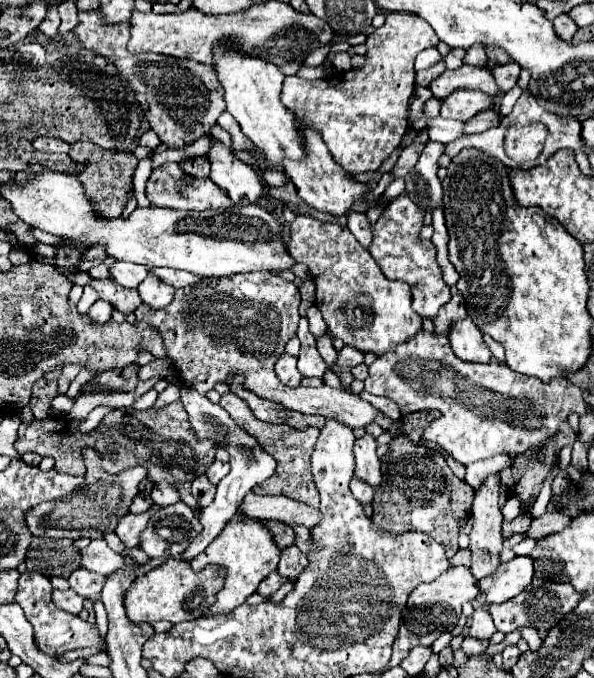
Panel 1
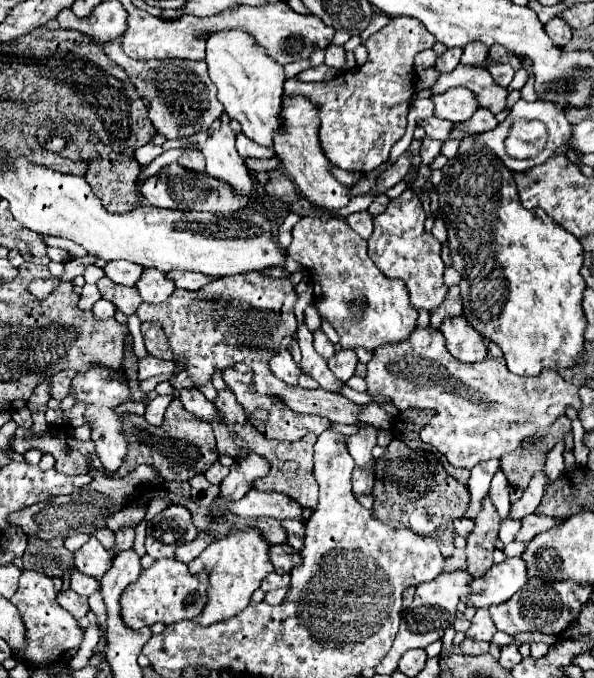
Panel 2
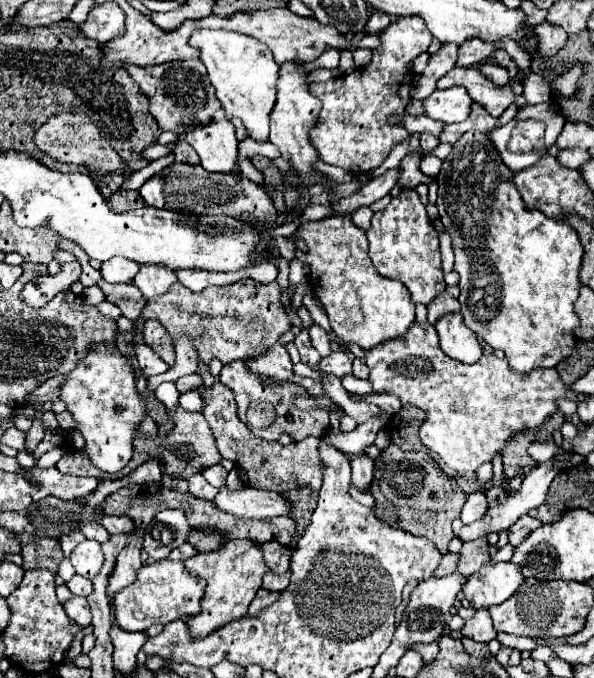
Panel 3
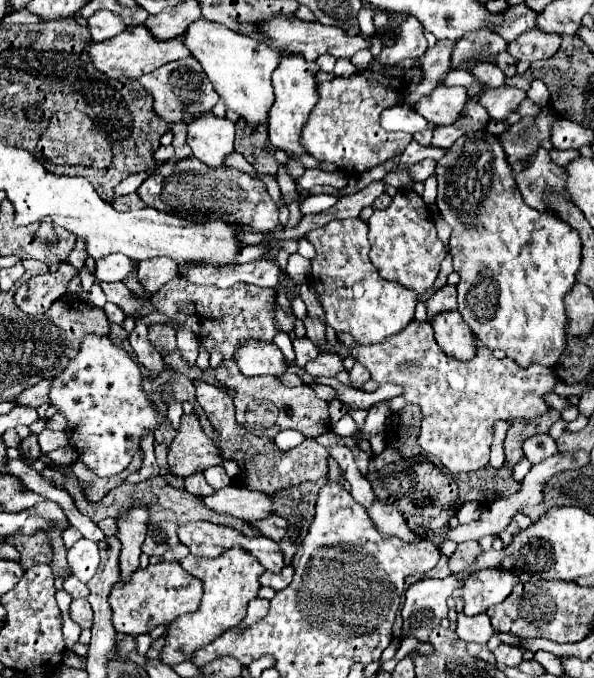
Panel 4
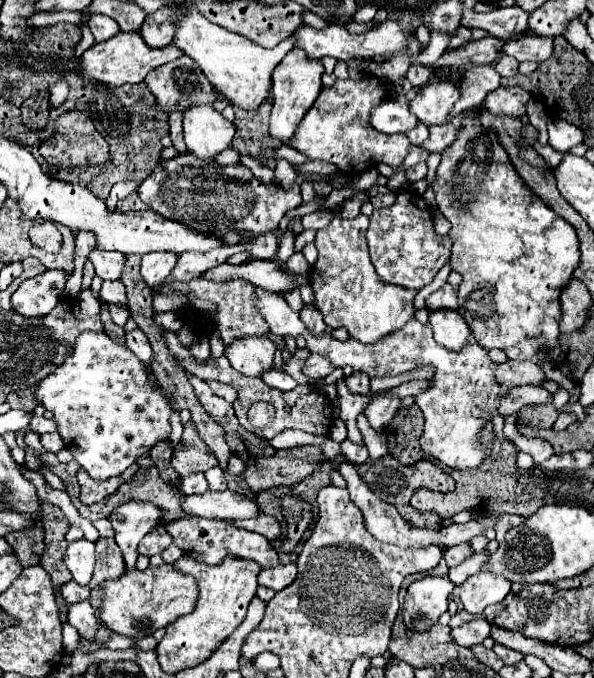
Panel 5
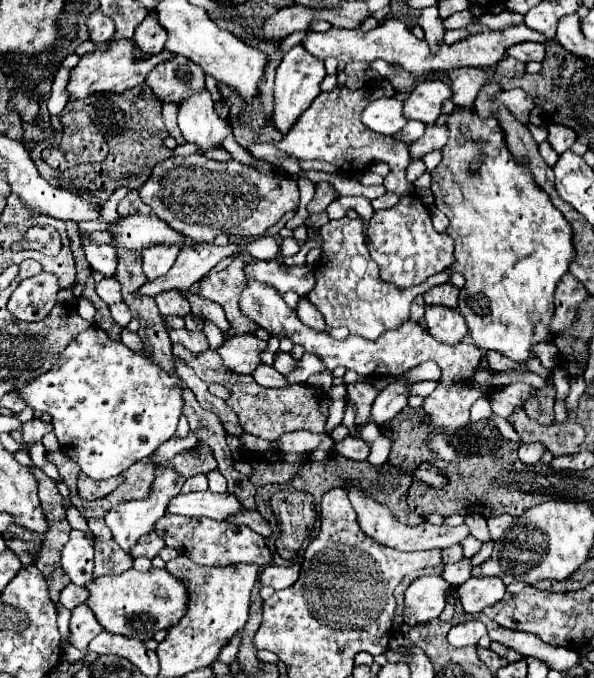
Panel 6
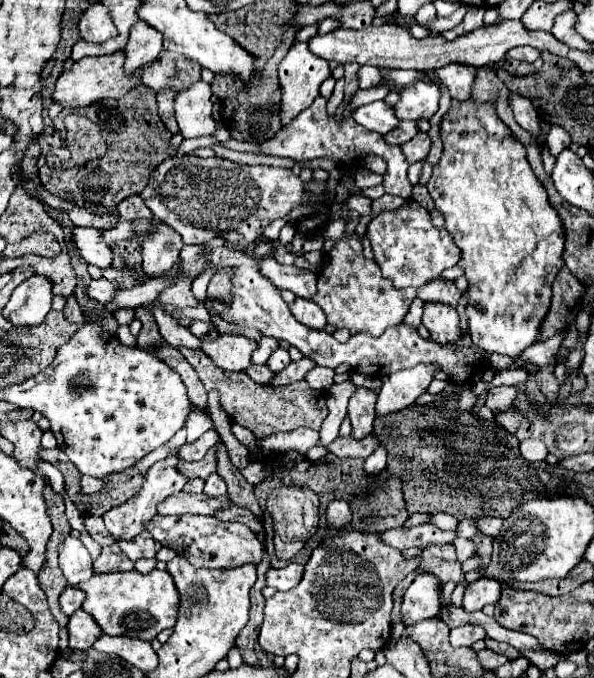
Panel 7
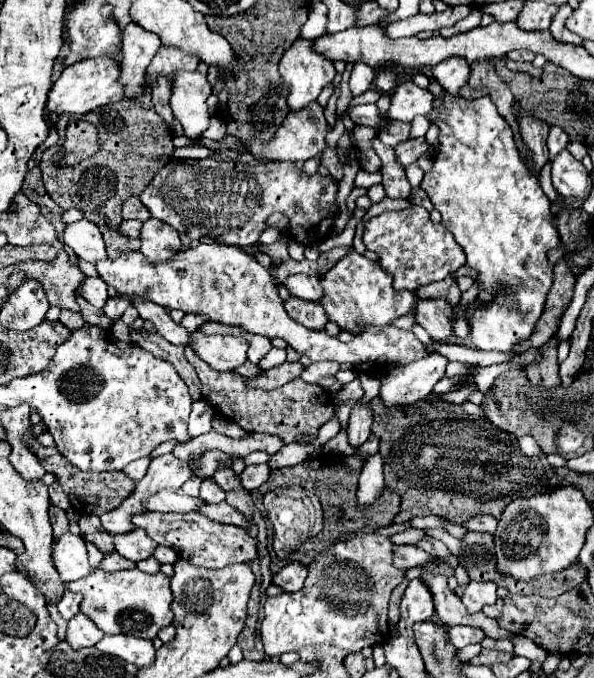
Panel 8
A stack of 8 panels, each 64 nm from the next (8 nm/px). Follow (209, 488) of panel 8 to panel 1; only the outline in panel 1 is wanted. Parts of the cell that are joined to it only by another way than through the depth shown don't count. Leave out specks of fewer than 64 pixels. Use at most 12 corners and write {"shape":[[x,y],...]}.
{"shape":[[218,460],[204,474],[212,484],[230,472],[230,466]]}

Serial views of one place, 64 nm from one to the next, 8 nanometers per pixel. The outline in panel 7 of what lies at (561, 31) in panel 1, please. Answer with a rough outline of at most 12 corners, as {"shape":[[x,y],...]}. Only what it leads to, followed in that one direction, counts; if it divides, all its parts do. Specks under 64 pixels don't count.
{"shape":[[518,46],[508,52],[508,58],[534,62],[540,52],[530,46]]}

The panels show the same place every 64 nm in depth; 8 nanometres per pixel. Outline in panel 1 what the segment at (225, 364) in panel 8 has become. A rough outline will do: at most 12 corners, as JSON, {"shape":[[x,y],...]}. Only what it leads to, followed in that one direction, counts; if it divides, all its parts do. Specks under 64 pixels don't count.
{"shape":[[282,354],[276,364],[276,376],[286,386],[300,386],[302,374],[296,358]]}

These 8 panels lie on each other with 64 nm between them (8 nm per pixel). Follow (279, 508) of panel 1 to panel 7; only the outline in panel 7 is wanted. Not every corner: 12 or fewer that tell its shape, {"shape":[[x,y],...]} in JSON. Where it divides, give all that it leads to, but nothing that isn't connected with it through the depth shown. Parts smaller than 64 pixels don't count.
{"shape":[[172,494],[158,514],[204,514],[230,504],[228,496]]}

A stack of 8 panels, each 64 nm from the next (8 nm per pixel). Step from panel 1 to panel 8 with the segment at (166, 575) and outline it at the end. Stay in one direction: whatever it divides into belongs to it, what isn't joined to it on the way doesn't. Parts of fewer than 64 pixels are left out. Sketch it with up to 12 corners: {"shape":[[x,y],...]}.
{"shape":[[138,568],[68,582],[104,634],[156,638],[170,578]]}

